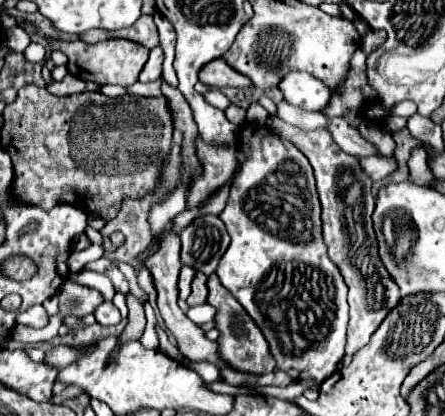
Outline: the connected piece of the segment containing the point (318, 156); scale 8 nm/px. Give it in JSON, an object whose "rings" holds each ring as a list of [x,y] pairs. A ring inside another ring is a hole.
{"rings":[[[268,117],[266,125],[282,129],[280,133],[290,139],[310,161],[316,173],[316,187],[322,203],[322,235],[328,247],[328,257],[340,269],[346,285],[348,285],[348,305],[350,305],[350,321],[348,321],[348,339],[346,339],[346,355],[354,355],[362,345],[370,341],[370,335],[378,329],[382,319],[388,315],[392,307],[398,305],[398,285],[390,279],[384,263],[378,257],[376,235],[372,229],[372,211],[374,211],[374,195],[372,195],[372,179],[362,171],[360,161],[348,153],[344,153],[332,139],[330,131],[324,127],[302,131],[298,127],[288,127],[276,117]]]}

